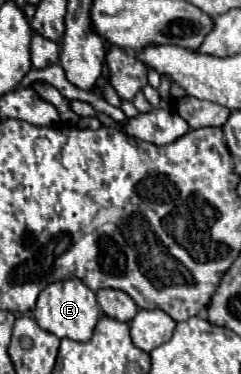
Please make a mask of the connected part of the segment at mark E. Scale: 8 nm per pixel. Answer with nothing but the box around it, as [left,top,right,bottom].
[34,278,100,342]

